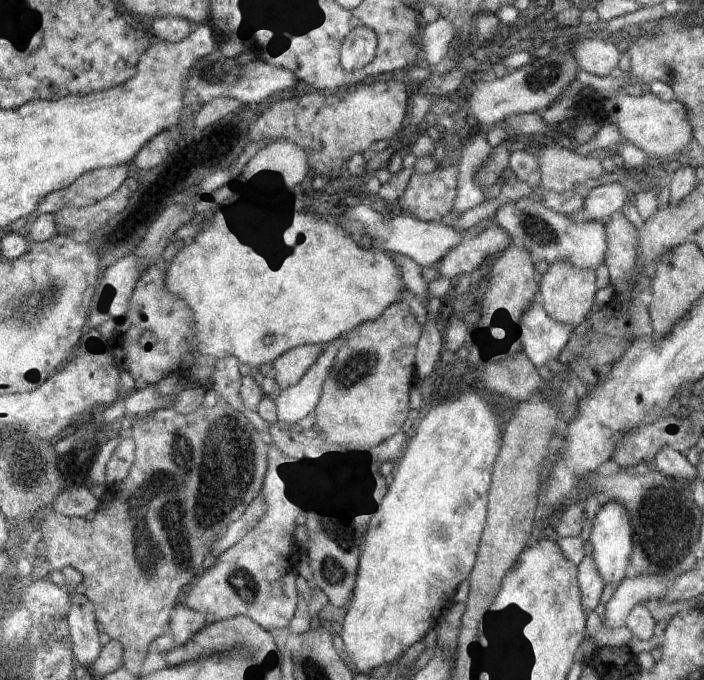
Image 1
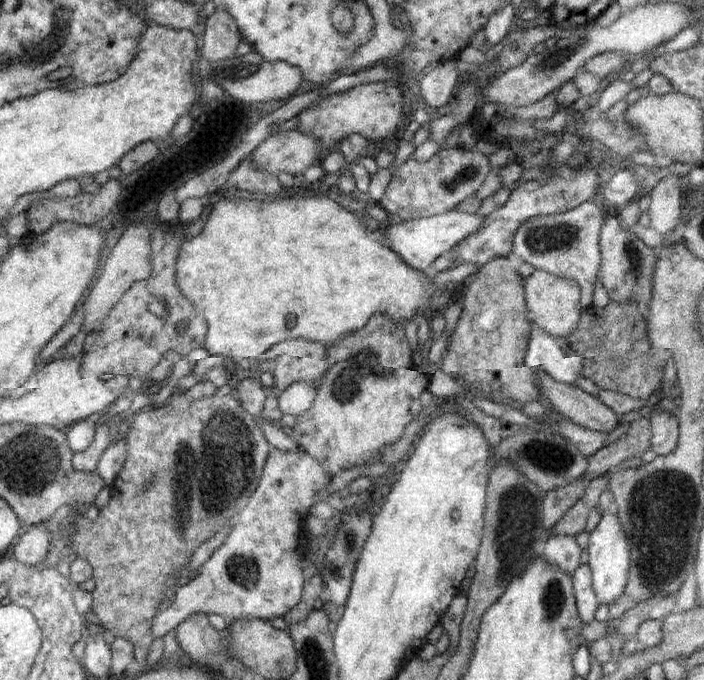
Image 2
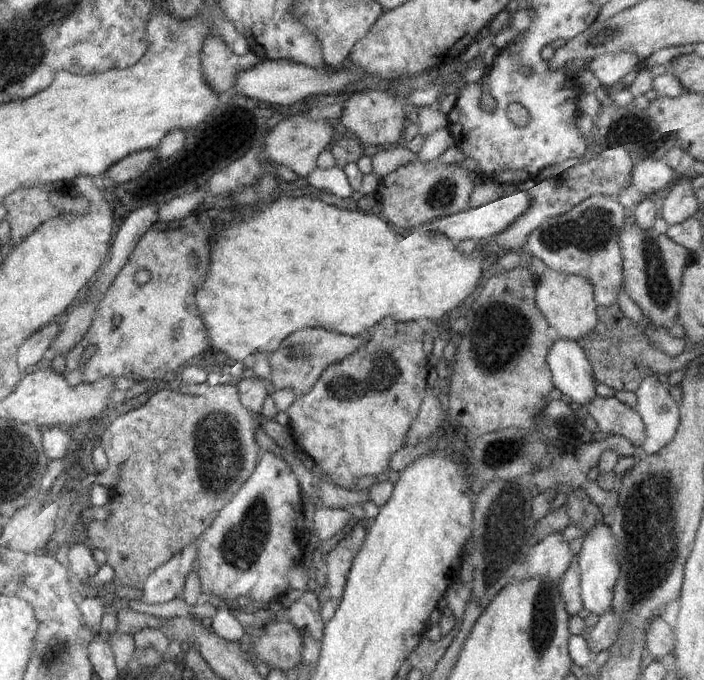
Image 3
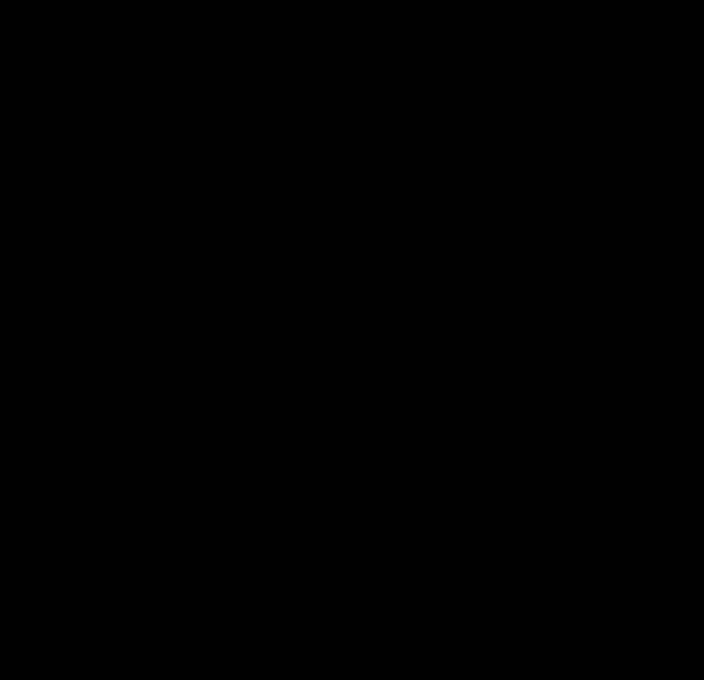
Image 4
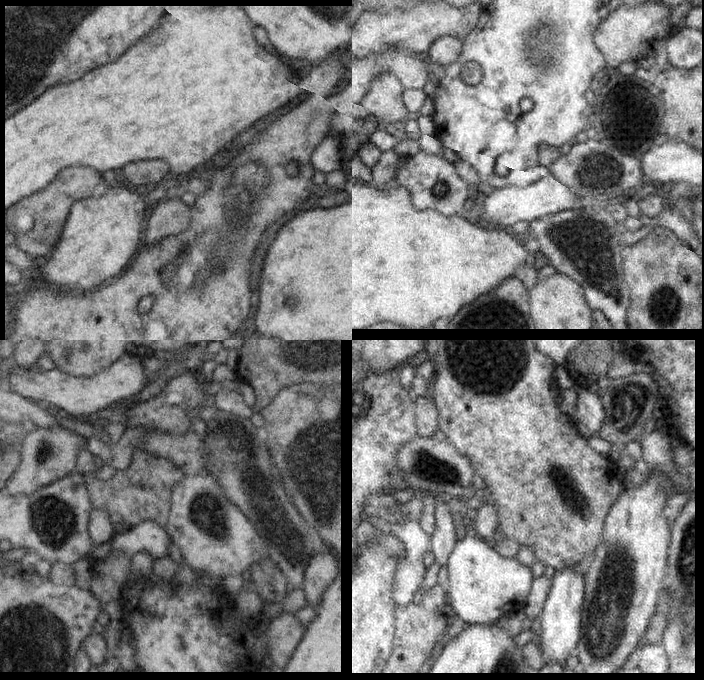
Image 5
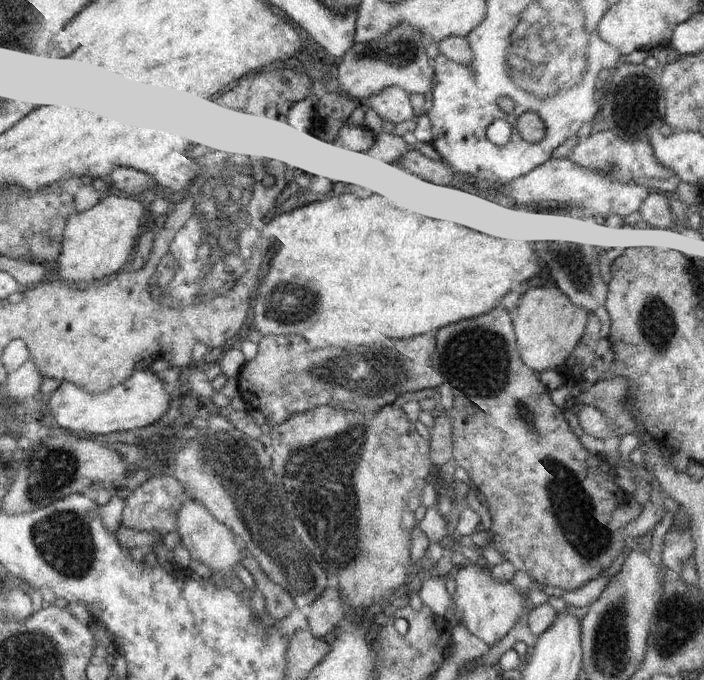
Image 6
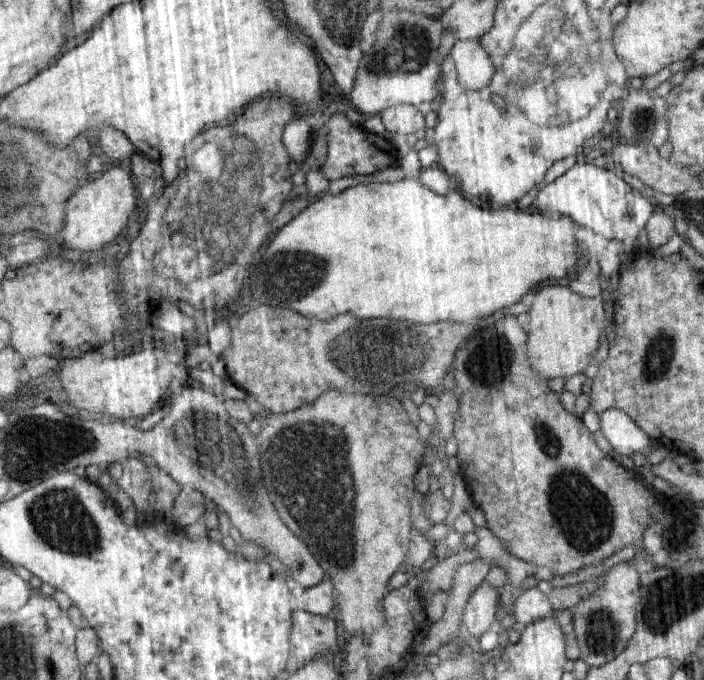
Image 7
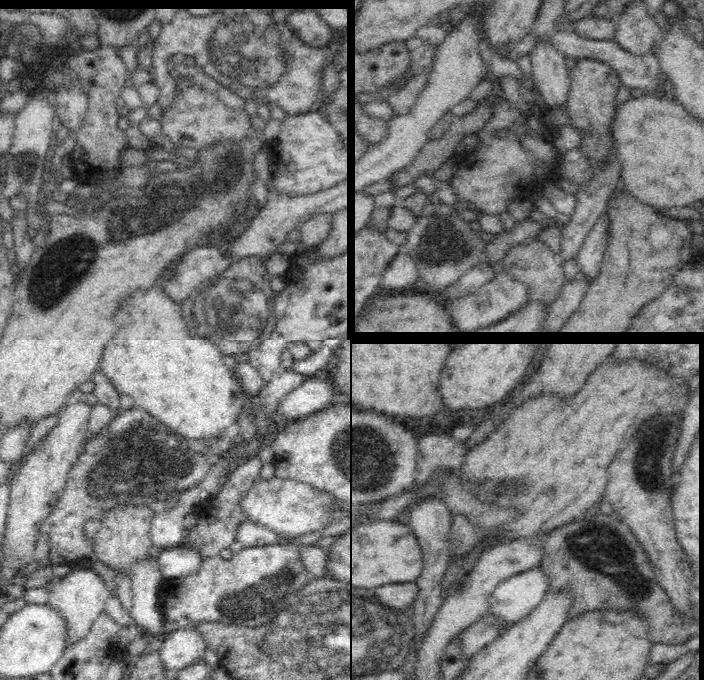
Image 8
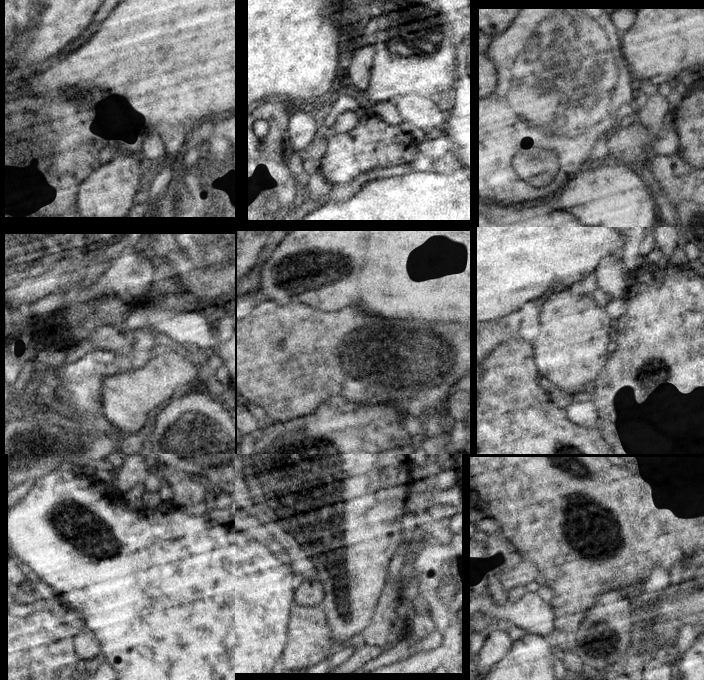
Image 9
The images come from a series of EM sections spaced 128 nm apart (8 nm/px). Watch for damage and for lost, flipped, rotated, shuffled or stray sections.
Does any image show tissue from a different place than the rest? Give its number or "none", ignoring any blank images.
8

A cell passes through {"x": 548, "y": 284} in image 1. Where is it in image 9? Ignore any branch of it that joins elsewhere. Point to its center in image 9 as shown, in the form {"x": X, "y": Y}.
{"x": 572, "y": 349}

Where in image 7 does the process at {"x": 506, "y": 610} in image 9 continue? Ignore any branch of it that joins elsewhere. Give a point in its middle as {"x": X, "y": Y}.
{"x": 533, "y": 605}

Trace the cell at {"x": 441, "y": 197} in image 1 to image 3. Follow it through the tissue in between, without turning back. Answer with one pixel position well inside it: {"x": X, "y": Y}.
{"x": 421, "y": 192}

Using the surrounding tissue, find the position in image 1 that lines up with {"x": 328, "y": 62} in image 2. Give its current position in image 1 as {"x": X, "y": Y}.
{"x": 336, "y": 61}

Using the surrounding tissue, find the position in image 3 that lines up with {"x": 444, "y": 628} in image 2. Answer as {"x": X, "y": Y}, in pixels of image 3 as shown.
{"x": 446, "y": 623}

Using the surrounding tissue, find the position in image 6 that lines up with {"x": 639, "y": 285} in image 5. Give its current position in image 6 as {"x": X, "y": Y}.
{"x": 624, "y": 289}

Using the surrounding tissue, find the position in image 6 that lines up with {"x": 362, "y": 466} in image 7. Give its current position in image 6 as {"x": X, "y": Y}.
{"x": 369, "y": 481}

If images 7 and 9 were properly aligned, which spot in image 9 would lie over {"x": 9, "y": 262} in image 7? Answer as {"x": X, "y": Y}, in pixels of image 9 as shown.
{"x": 13, "y": 268}

